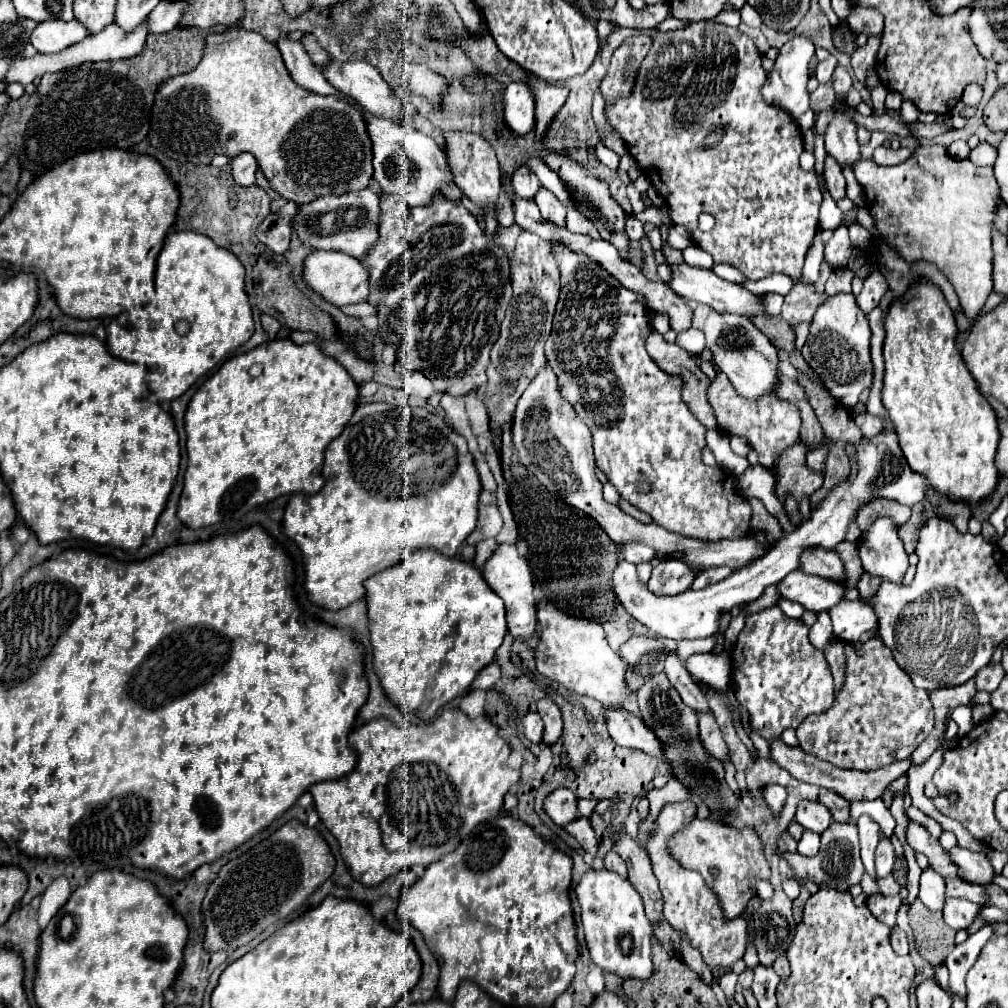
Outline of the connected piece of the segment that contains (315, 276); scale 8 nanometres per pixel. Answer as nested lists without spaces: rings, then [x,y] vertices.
[[[314,250],[306,260],[304,260],[304,280],[306,284],[318,292],[324,300],[336,304],[336,306],[346,306],[346,304],[358,304],[366,302],[370,294],[368,286],[368,270],[364,264],[348,254],[342,252],[326,252],[326,250]]]

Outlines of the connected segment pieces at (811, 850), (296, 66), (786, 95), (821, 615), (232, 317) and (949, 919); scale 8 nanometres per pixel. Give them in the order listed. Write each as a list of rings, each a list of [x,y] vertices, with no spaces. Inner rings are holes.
[[[804,830],[802,838],[798,840],[798,854],[814,856],[814,854],[818,854],[818,848],[820,848],[820,836],[810,830]]]
[[[282,32],[278,36],[278,50],[284,58],[284,64],[292,76],[292,80],[306,90],[312,90],[318,94],[334,94],[334,96],[342,98],[342,94],[338,94],[338,90],[330,88],[330,84],[326,82],[322,72],[312,64],[310,56],[302,48],[302,44],[286,42],[286,38],[290,38],[288,32]]]
[[[794,36],[792,40],[788,40],[780,48],[780,54],[774,62],[774,70],[768,74],[766,82],[760,88],[764,102],[782,108],[794,120],[798,120],[808,110],[806,84],[808,84],[808,78],[810,78],[810,60],[812,60],[812,56],[814,56],[814,44],[806,36]]]
[[[818,612],[818,620],[816,624],[810,628],[810,642],[820,648],[820,650],[826,650],[830,646],[834,646],[834,636],[832,636],[832,628],[830,628],[830,616],[828,612]]]
[[[168,232],[156,260],[156,298],[148,306],[122,312],[114,318],[106,328],[110,352],[122,360],[146,364],[154,400],[176,400],[254,334],[244,274],[244,264],[230,250],[216,246],[208,236],[198,232]],[[180,322],[188,324],[186,334],[178,332]]]
[[[948,898],[944,908],[944,922],[954,930],[962,930],[974,922],[980,910],[982,910],[980,904],[968,902],[964,898]]]

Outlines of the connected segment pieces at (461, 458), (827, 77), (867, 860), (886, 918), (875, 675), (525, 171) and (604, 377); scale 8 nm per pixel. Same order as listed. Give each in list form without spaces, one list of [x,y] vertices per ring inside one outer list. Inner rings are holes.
[[[396,408],[390,412],[382,412],[382,414],[372,414],[362,418],[356,424],[350,424],[346,428],[346,432],[342,432],[342,436],[338,440],[334,440],[330,444],[330,448],[326,450],[326,460],[324,460],[324,468],[322,468],[322,476],[326,478],[324,488],[314,494],[292,494],[292,498],[288,500],[286,512],[284,512],[284,532],[300,546],[302,550],[302,558],[304,558],[304,568],[306,568],[306,582],[304,588],[308,592],[308,598],[318,604],[324,606],[328,610],[340,610],[346,608],[348,604],[360,600],[364,596],[364,586],[362,582],[370,576],[374,576],[376,572],[382,572],[394,564],[398,564],[398,560],[404,560],[406,554],[420,550],[420,548],[434,548],[438,552],[442,552],[444,556],[458,556],[462,544],[466,542],[466,538],[474,532],[476,528],[476,520],[478,520],[478,506],[480,506],[480,490],[482,490],[482,482],[474,464],[474,456],[468,450],[466,438],[460,436],[454,428],[446,426],[444,420],[434,414],[428,412],[426,408]]]
[[[828,56],[824,62],[820,62],[818,68],[816,68],[816,78],[818,78],[818,82],[820,82],[820,84],[830,82],[834,68],[836,68],[836,58],[834,58],[834,56]]]
[[[870,816],[858,818],[858,830],[860,830],[860,848],[862,848],[862,864],[866,874],[876,880],[876,866],[874,866],[874,854],[878,846],[878,824]]]
[[[878,894],[878,896],[872,896],[868,898],[868,908],[870,912],[884,924],[896,924],[896,912],[900,908],[900,896],[894,896],[894,898],[888,898],[884,894]]]
[[[880,638],[846,644],[846,684],[828,712],[808,716],[796,736],[800,748],[846,770],[878,770],[910,754],[934,728],[934,712],[926,690],[914,688],[910,676],[894,662]]]
[[[522,164],[512,176],[512,186],[514,186],[514,192],[518,196],[530,200],[530,198],[534,198],[534,192],[538,192],[540,180],[536,178],[536,174],[526,164]]]
[[[552,242],[552,246],[560,262],[562,292],[554,316],[554,328],[546,342],[546,360],[558,376],[562,396],[574,404],[582,422],[590,428],[596,464],[606,480],[624,500],[650,514],[656,524],[670,532],[698,540],[746,536],[750,530],[750,506],[738,492],[734,476],[730,480],[730,474],[724,470],[702,464],[706,428],[682,400],[684,380],[676,374],[662,372],[648,356],[644,348],[648,336],[646,312],[642,304],[638,304],[636,294],[622,288],[592,260],[582,260],[582,256],[570,252],[558,242]]]

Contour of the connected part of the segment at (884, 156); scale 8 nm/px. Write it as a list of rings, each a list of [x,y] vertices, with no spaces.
[[[903,147],[900,150],[892,150],[892,148],[876,148],[874,152],[874,162],[878,166],[893,166],[902,163],[910,156],[912,150],[904,150]]]

